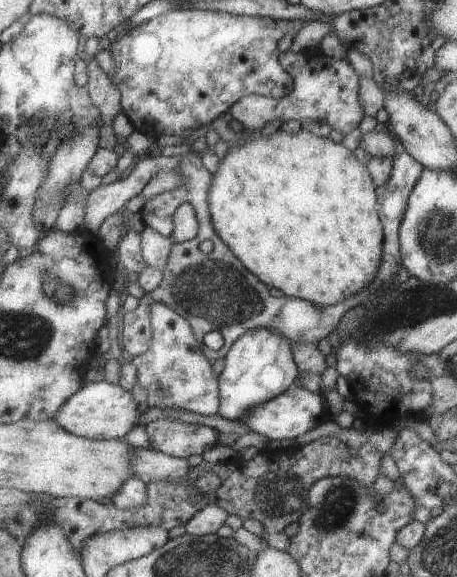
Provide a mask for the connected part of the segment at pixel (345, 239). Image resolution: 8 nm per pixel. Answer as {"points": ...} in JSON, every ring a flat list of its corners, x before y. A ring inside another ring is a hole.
{"points":[[282,129,273,135,253,136,244,143,231,147,229,155,220,163,217,173,214,174,215,181,211,185,211,213,213,213,215,229,225,239,227,245,238,253,245,265,255,275,267,282,270,287,276,287,287,296,295,296,309,300,321,306,335,305,339,301,345,301,356,293,362,292,371,285,378,275,379,265,383,257,383,224,381,213,379,213,377,186,371,177,370,170,366,164,361,163,358,157,342,143,334,142,329,136,321,137,311,131,301,129,298,133,290,133]]}

